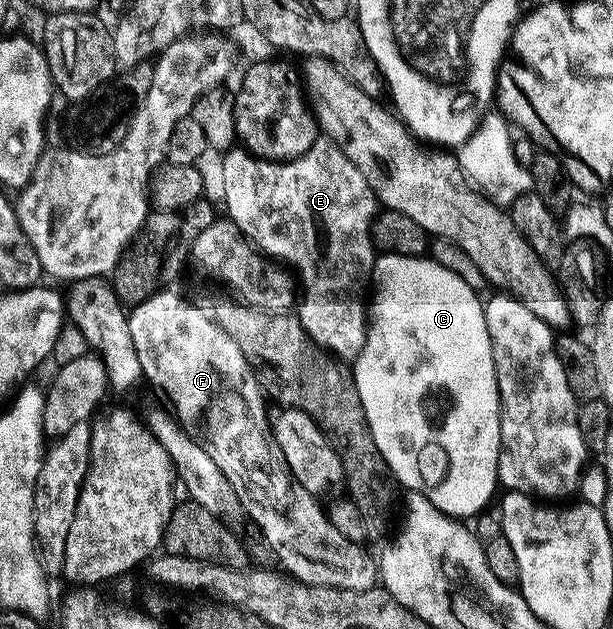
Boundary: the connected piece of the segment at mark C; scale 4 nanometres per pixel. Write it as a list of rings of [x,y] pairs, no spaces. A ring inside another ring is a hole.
[[[384,253],[377,256],[375,265],[372,266],[370,278],[374,288],[370,293],[370,316],[366,321],[364,346],[350,369],[350,380],[358,391],[358,399],[364,408],[364,414],[368,420],[368,430],[372,433],[374,443],[386,459],[393,478],[405,490],[426,495],[438,511],[442,511],[447,517],[455,519],[468,519],[475,513],[480,513],[488,505],[492,492],[498,489],[498,459],[500,458],[500,392],[498,391],[498,379],[494,367],[494,355],[490,347],[490,335],[486,331],[486,315],[484,314],[484,301],[479,297],[477,290],[472,289],[454,271],[446,271],[436,261],[427,256],[403,257],[397,253]]]

